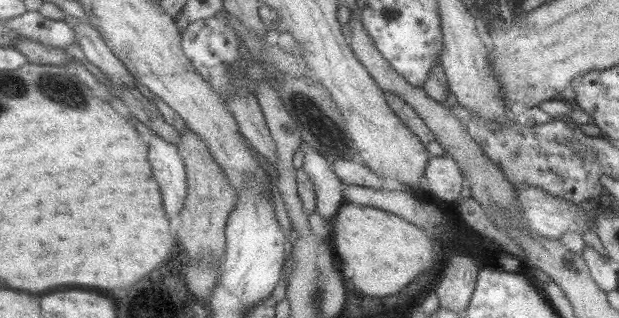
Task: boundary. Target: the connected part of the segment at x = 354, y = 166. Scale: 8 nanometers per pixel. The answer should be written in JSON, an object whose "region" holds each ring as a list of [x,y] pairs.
{"region":[[[357,159],[335,160],[331,163],[331,167],[338,179],[345,185],[354,184],[365,188],[381,189],[384,181]]]}

